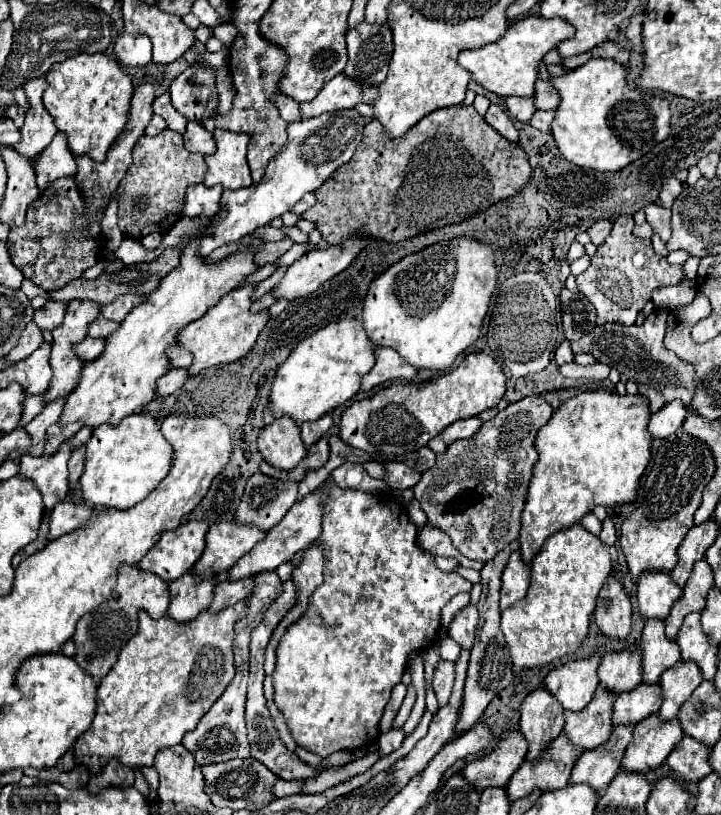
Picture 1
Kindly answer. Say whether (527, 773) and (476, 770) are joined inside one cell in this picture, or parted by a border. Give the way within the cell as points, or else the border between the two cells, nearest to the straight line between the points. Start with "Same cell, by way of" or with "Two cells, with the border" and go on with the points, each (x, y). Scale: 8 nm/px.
Two cells, with the border (505, 788), (507, 786), (507, 783), (509, 782), (509, 779), (515, 774), (515, 771), (517, 771), (517, 769), (526, 760)

